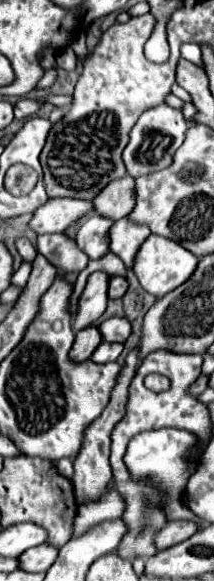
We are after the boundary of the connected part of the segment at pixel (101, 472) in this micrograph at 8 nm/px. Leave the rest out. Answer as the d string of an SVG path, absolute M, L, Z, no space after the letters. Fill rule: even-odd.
M137 347L127 355L125 359L125 365L121 369L121 373L117 375L117 383L111 391L111 399L105 407L105 411L85 429L85 439L83 439L83 445L81 445L81 451L79 455L75 457L75 475L73 475L73 487L75 487L75 497L79 503L85 503L85 501L91 501L91 499L97 499L97 495L101 495L107 487L107 483L111 481L111 467L109 467L109 445L111 445L111 439L109 439L109 433L111 429L115 427L115 423L123 417L125 413L125 403L127 403L127 387L135 375L139 367L139 359L137 359Z

